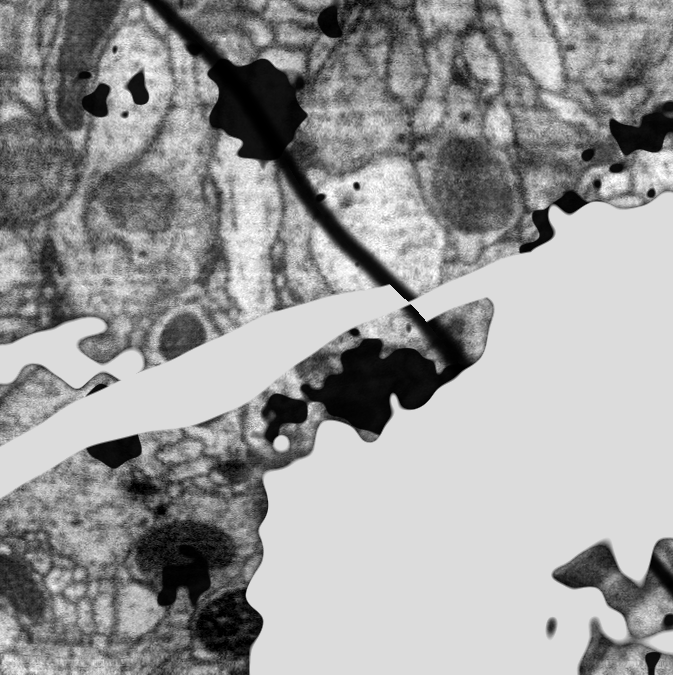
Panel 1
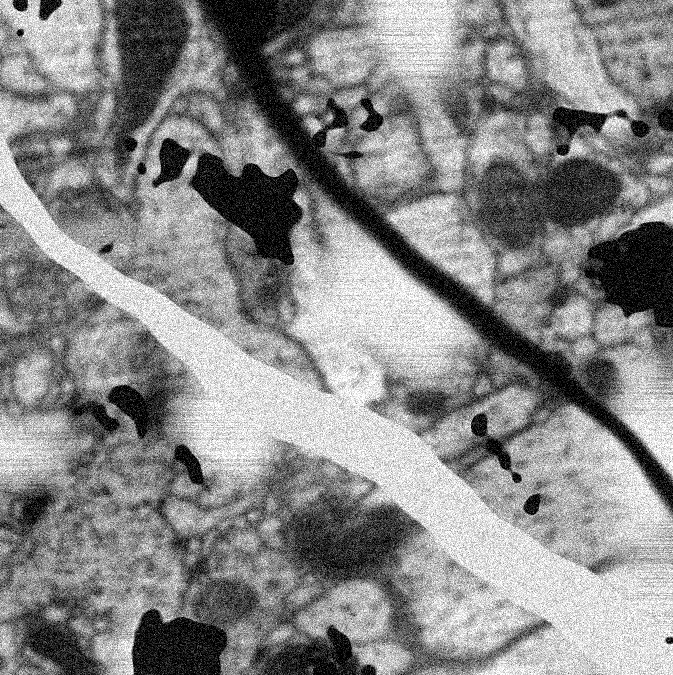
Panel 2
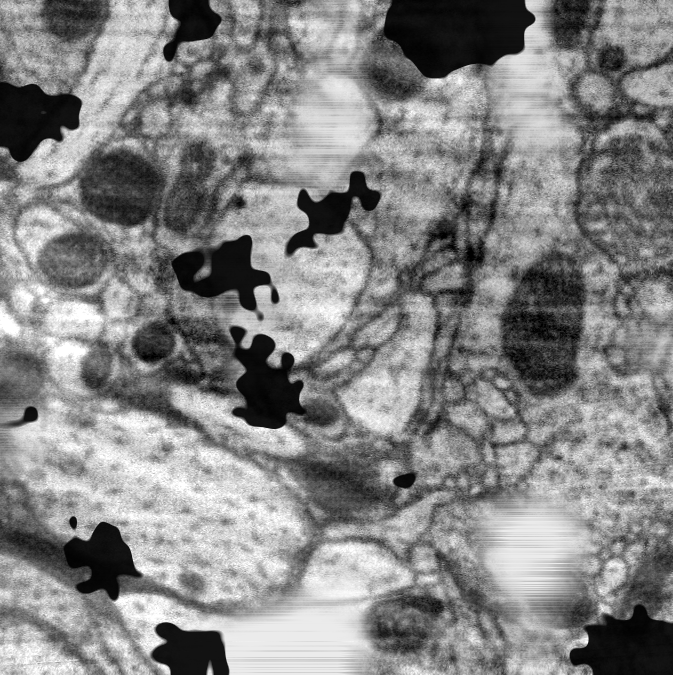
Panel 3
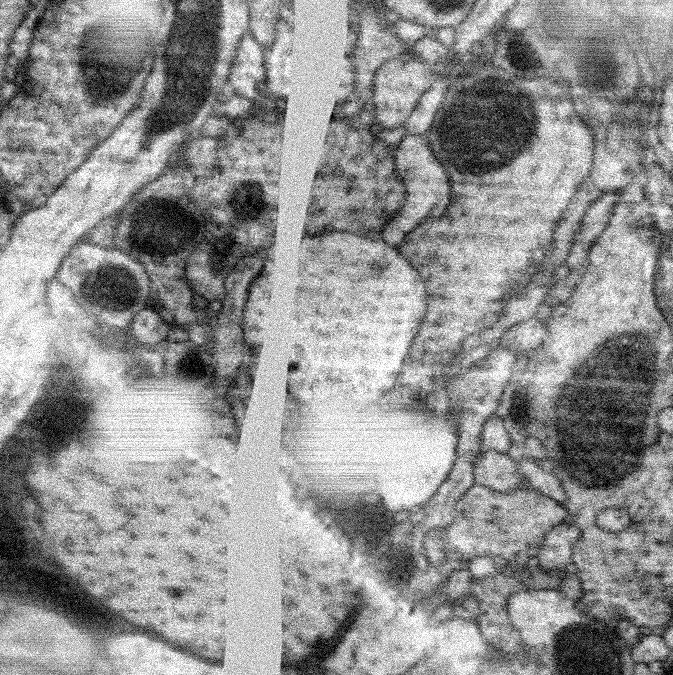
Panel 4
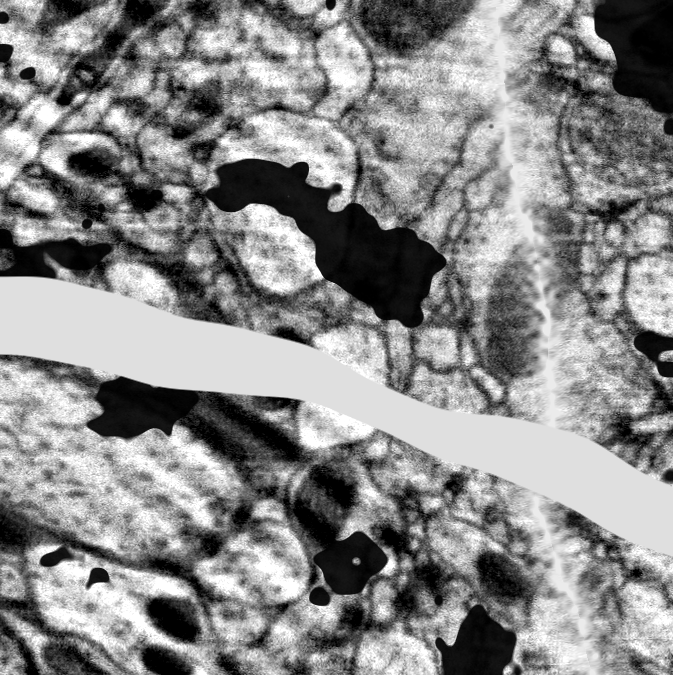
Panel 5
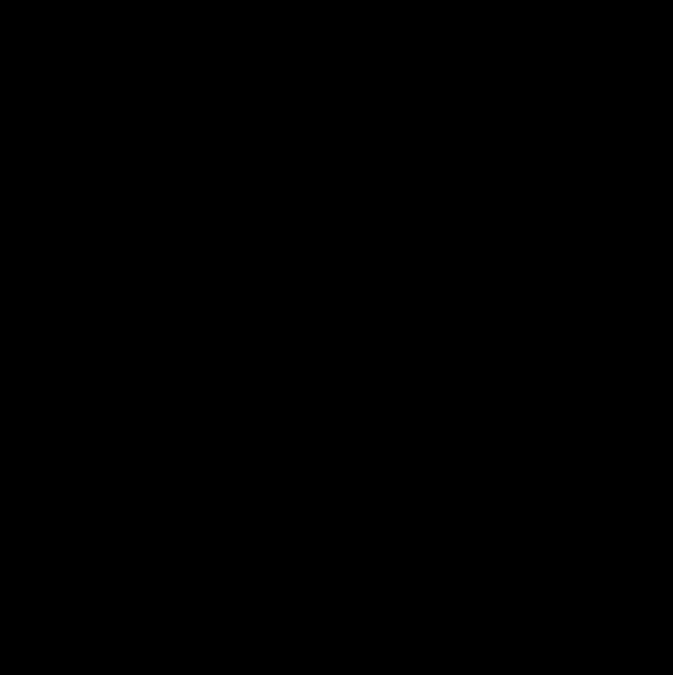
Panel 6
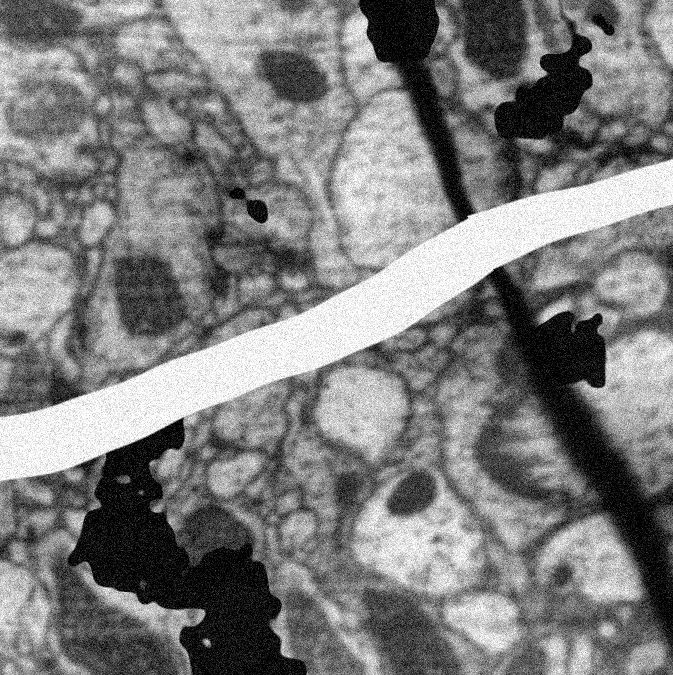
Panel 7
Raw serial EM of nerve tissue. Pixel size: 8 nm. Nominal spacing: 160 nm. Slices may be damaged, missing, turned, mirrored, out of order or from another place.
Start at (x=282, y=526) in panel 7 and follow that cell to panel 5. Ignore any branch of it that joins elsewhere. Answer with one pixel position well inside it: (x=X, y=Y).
(x=384, y=595)

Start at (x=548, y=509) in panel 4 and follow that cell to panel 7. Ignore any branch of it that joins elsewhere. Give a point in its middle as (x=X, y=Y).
(x=250, y=415)

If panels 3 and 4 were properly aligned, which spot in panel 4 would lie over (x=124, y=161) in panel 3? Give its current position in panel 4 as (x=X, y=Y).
(x=164, y=197)

